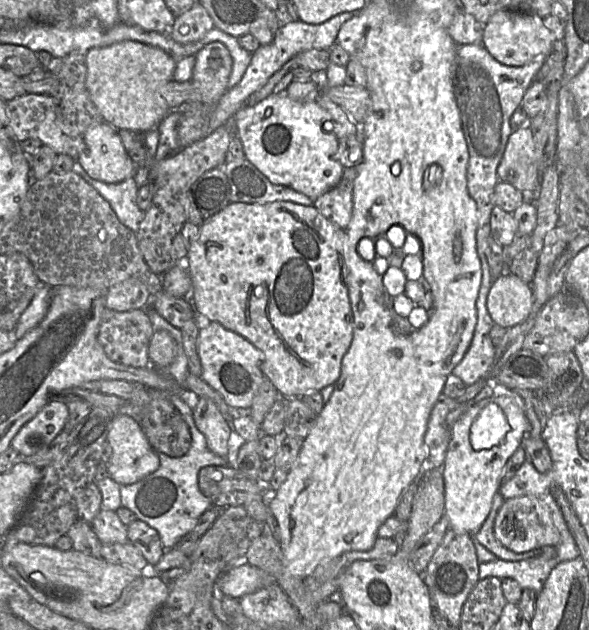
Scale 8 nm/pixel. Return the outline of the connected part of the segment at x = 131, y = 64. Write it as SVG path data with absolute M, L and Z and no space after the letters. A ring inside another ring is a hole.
M131 40L91 48L85 54L89 97L103 120L117 130L158 130L165 116L174 110L161 96L160 87L173 80L177 61L161 48Z

